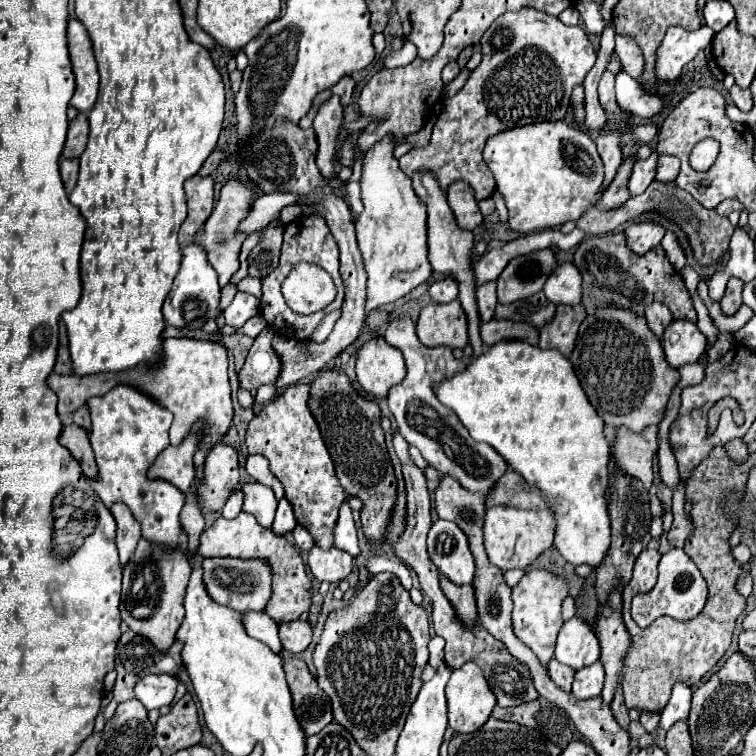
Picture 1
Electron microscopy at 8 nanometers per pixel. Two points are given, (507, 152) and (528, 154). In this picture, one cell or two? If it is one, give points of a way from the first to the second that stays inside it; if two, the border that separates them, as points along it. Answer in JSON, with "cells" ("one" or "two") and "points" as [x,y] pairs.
{"cells":"one","points":[[508,160]]}

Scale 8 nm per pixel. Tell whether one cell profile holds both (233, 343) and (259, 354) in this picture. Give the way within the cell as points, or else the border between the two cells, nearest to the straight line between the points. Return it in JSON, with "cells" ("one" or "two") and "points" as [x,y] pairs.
{"cells":"two","points":[[238,373],[244,366],[246,357],[248,356],[251,346],[253,345],[254,339]]}

